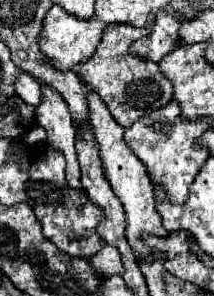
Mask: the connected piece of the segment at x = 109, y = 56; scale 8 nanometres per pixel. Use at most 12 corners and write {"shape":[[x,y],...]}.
{"shape":[[105,28],[79,80],[129,128],[163,108],[173,86],[155,62],[133,58],[149,30]]}

